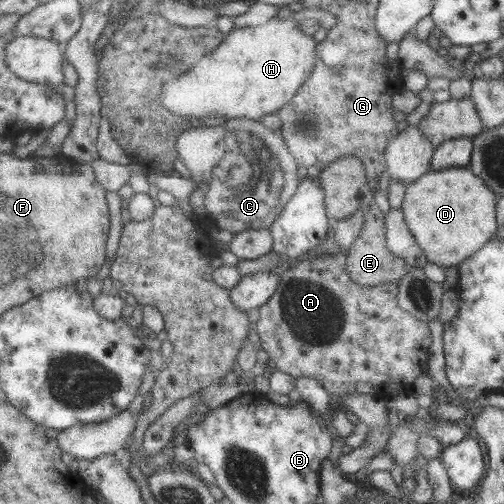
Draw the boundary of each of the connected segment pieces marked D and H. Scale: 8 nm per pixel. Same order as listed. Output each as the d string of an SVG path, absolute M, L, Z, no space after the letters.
M454 167L430 171L420 176L416 182L408 185L401 209L410 232L418 247L424 251L426 259L447 269L450 266L457 267L458 264L472 257L472 254L482 249L484 244L497 234L496 203L499 197L492 189L488 188L488 185L484 184L480 176L474 175L468 167Z
M275 17L258 27L235 28L211 53L195 62L194 68L186 76L164 85L161 89L161 104L164 109L176 112L184 118L196 116L211 119L214 116L225 116L226 119L246 118L254 121L278 113L294 99L294 95L315 67L317 42L313 35L304 34L297 28L298 21L300 20L280 20Z

